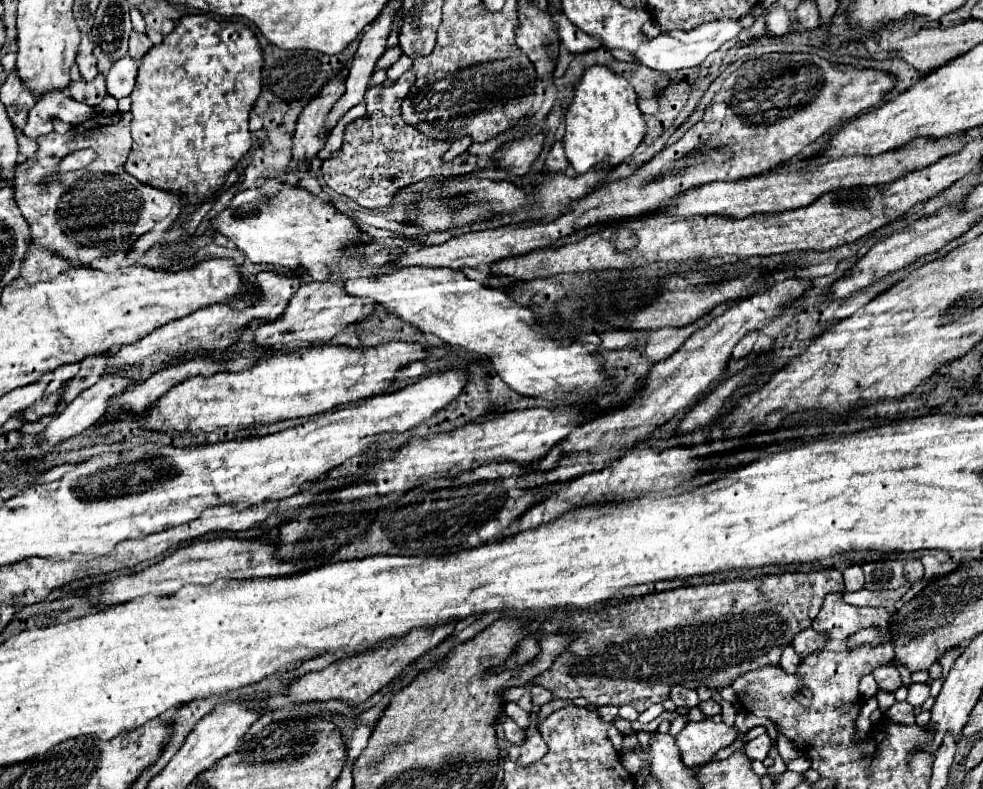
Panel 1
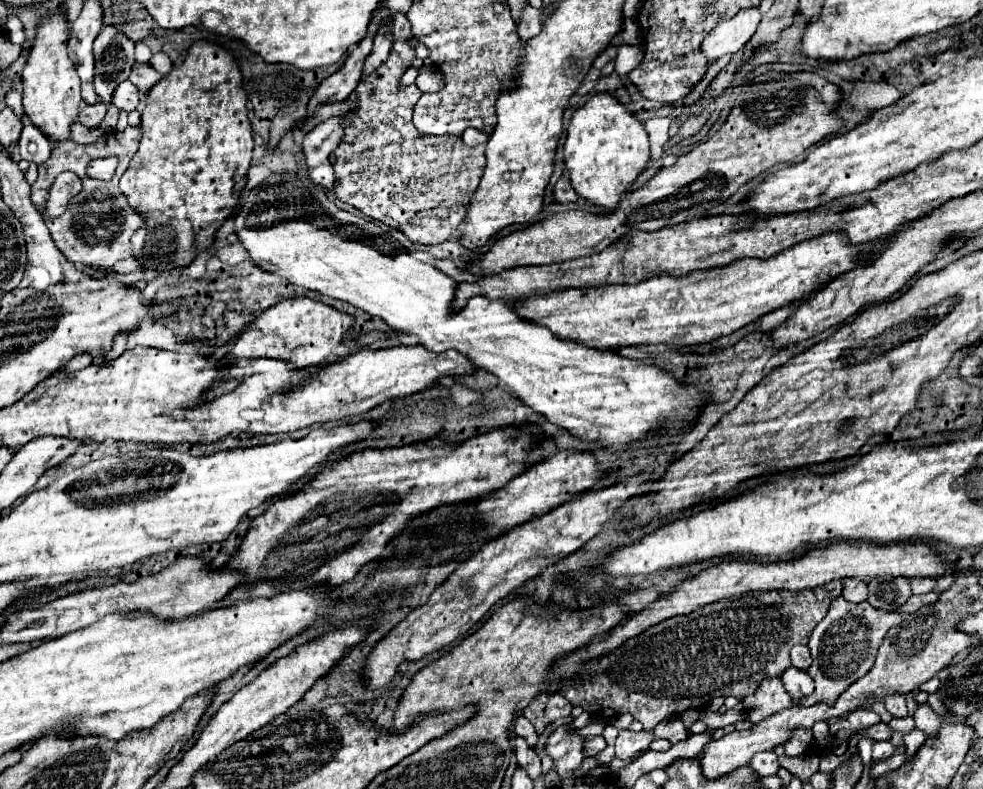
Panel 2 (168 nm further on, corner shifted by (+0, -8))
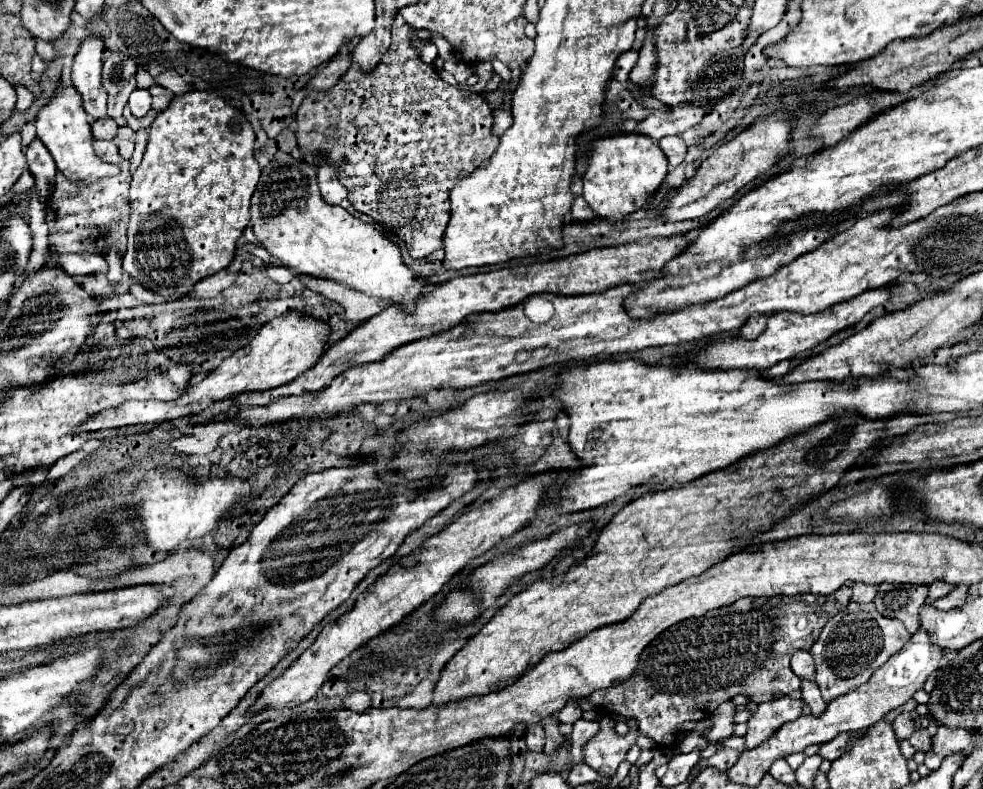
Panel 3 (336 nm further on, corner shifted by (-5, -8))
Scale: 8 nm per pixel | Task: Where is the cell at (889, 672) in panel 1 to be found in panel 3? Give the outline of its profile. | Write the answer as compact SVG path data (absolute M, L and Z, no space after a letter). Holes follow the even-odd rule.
M916 711L902 713L894 719L894 731L898 739L910 739L910 735L918 729L920 729L920 717Z

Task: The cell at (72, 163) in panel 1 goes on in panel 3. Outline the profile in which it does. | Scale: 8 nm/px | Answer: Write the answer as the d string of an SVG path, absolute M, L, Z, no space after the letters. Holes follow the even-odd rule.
M58 83L56 97L44 106L36 119L36 131L38 131L38 139L46 145L46 149L54 157L58 171L64 173L66 179L80 181L80 183L92 183L102 177L118 173L118 167L100 161L92 153L94 151L92 149L92 129L88 123L90 117L86 113L82 113L80 105L82 105L82 101L78 97L78 91L72 85L62 87L62 83Z

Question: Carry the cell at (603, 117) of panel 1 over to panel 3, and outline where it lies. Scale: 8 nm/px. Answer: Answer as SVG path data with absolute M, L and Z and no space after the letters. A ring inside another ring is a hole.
M636 133L614 135L614 137L598 139L592 143L592 151L588 153L588 171L582 177L582 181L584 181L582 195L598 217L608 219L608 221L624 221L624 217L628 217L630 213L634 213L646 205L646 201L660 189L666 175L668 175L668 159L662 153L662 149L658 145L654 145L654 141L650 141L650 137L640 137Z

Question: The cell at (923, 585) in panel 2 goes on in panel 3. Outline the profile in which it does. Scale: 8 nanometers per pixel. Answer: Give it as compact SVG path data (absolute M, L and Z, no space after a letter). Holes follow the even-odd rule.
M936 581L936 583L932 583L930 587L930 595L928 595L928 601L936 601L936 599L940 599L940 597L946 597L954 587L950 585L950 583L942 583L942 581Z

